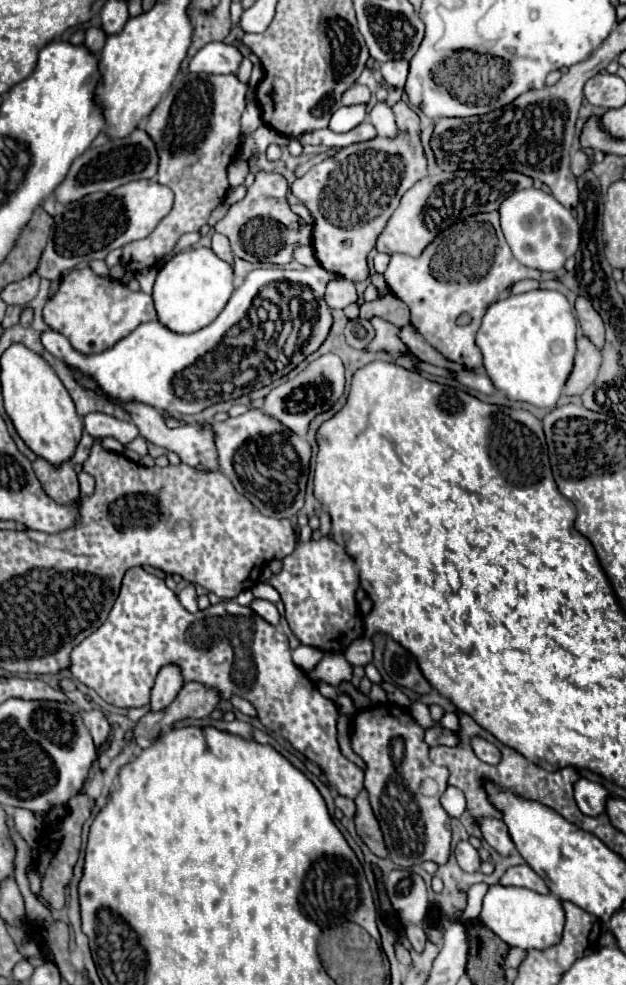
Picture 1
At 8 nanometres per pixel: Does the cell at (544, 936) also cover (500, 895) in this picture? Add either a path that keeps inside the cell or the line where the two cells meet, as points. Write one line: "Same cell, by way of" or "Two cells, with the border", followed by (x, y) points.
Same cell, by way of (547, 935), (544, 930)

